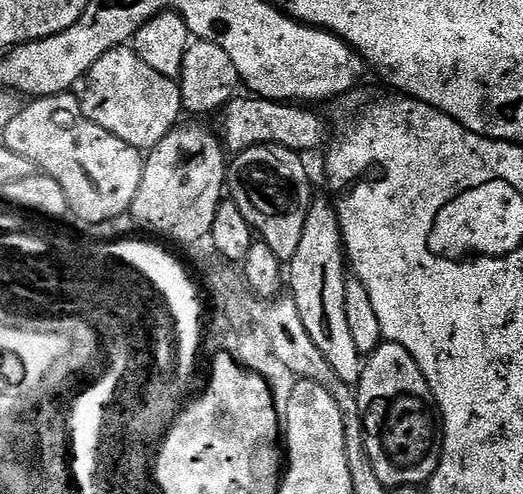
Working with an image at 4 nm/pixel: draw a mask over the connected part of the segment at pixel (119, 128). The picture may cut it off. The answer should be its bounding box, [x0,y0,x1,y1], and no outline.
[78,45,184,153]

